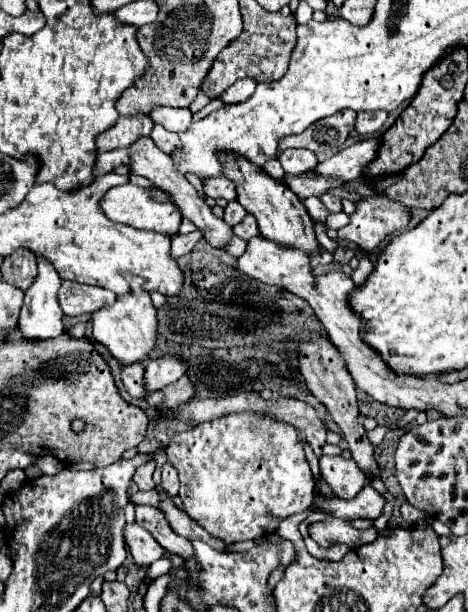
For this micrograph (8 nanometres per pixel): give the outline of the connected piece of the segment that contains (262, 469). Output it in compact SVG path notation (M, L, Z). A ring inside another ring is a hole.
M233 413L223 419L215 419L193 429L177 433L167 449L169 463L179 471L185 513L199 523L213 537L231 543L253 541L255 537L267 537L275 533L279 523L293 513L305 511L313 503L315 481L303 453L301 433L271 417L253 413Z

